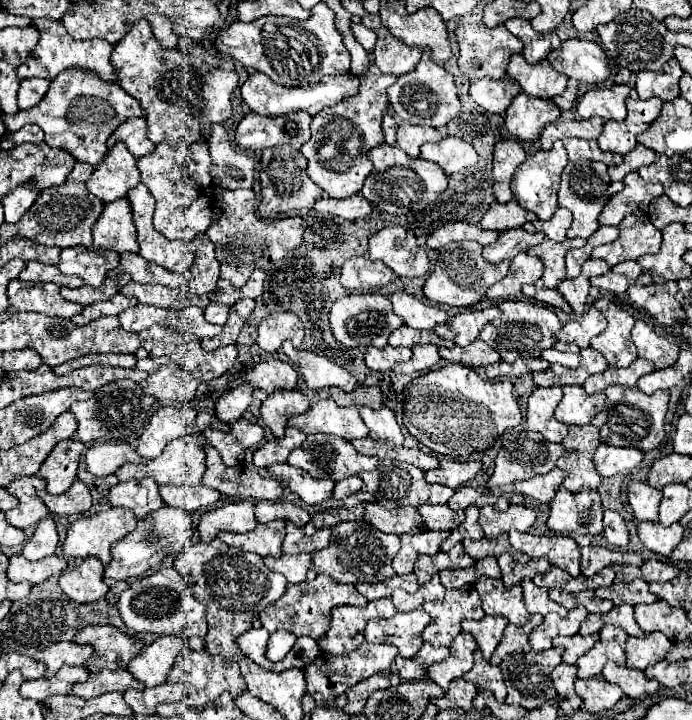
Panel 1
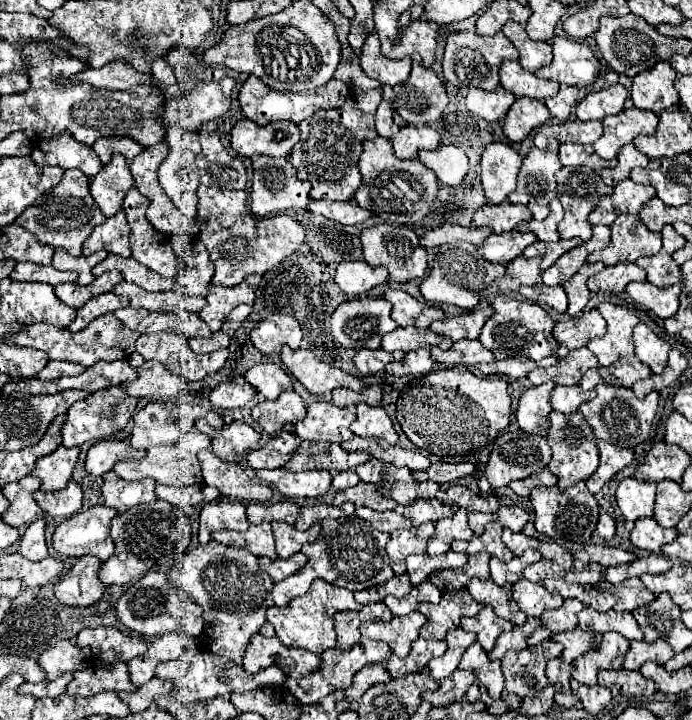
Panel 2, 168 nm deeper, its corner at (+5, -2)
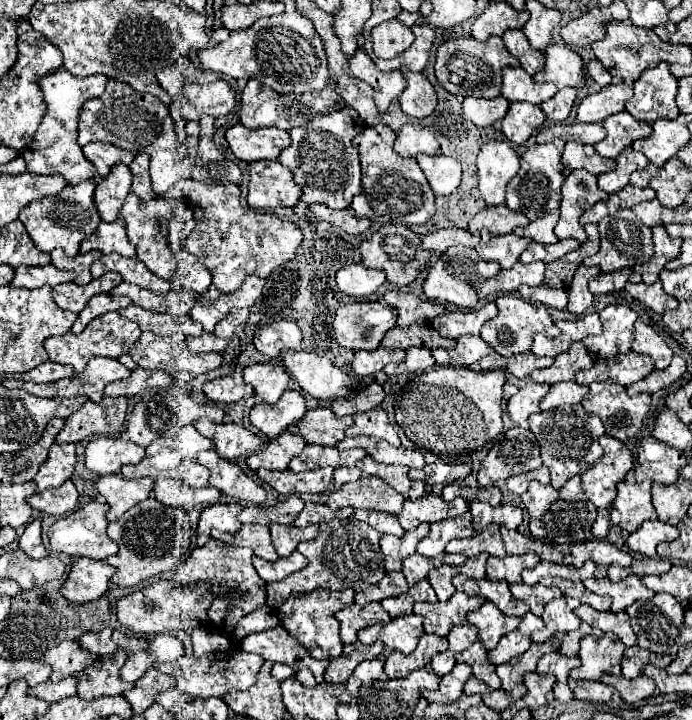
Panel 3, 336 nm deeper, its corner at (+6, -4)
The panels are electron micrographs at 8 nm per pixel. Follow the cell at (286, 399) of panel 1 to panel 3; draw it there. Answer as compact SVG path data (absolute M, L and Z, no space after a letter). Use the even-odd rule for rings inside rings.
M286 390L276 404L256 404L250 410L250 422L268 438L276 438L290 424L296 424L306 412L300 392Z

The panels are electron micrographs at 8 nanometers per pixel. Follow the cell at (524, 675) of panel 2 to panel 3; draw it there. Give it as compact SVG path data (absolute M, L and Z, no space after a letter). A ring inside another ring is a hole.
M532 644L524 654L520 654L518 658L512 658L510 662L504 662L496 668L500 680L502 680L502 688L510 690L512 686L520 684L524 680L524 676L528 672L536 672L536 662L548 654L554 652L550 648L550 644Z

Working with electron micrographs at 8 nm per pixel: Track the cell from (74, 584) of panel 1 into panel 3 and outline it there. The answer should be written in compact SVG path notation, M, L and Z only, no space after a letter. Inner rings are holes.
M76 558L66 582L60 588L60 594L74 604L86 604L98 600L106 588L110 578L114 576L114 566L104 560Z

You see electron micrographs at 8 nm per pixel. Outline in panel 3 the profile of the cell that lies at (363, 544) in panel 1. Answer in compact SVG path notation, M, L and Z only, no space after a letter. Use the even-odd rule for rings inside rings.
M334 518L332 522L322 522L320 532L314 540L300 542L298 552L308 558L308 566L300 572L294 572L286 576L280 582L270 582L266 586L266 596L268 596L268 606L272 610L278 610L286 598L294 592L310 592L316 588L328 588L328 590L354 590L362 592L374 582L380 582L386 576L384 570L384 558L382 550L378 546L380 534L366 526L366 522L358 522L352 518Z

